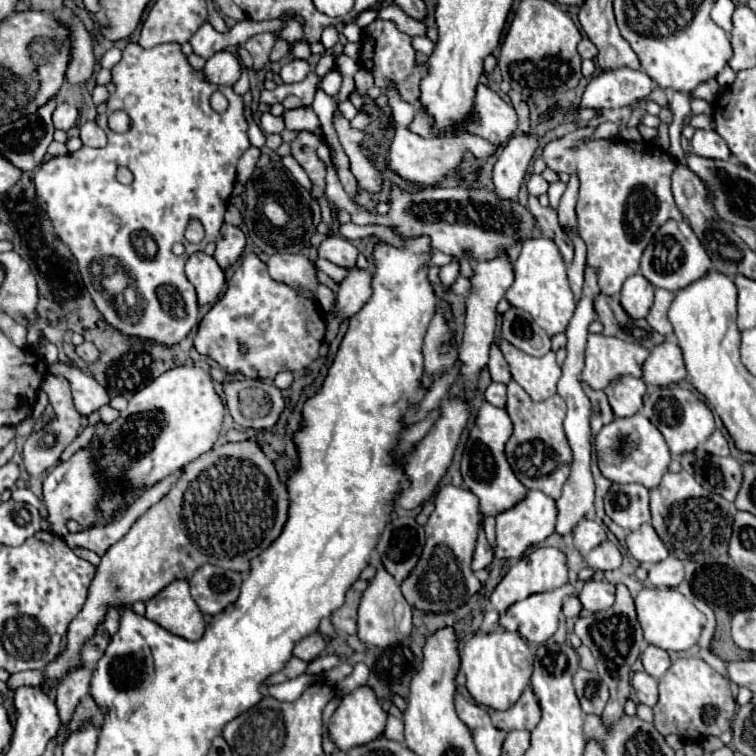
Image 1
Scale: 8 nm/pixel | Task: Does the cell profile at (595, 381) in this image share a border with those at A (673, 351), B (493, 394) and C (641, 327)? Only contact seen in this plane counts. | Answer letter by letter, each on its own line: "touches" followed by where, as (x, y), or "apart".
A: touches (642, 363)
B: apart
C: touches (626, 341)

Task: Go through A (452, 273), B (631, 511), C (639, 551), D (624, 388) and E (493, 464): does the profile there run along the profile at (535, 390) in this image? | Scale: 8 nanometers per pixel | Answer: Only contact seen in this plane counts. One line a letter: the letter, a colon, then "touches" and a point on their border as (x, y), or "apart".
A: apart
B: apart
C: apart
D: apart
E: apart

